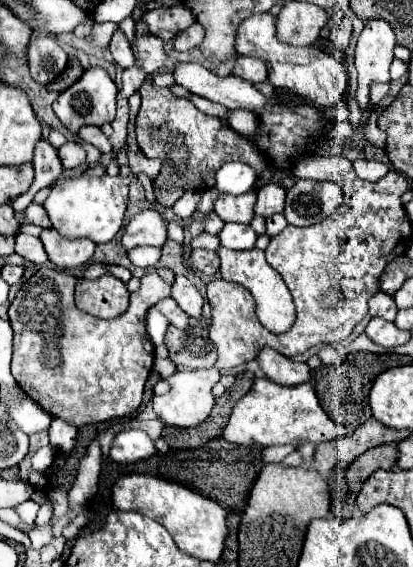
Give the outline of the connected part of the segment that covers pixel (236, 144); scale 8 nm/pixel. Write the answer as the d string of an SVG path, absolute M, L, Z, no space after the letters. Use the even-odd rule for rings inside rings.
M151 77L145 79L145 83L139 87L139 93L141 93L141 109L137 115L137 141L145 157L159 157L163 161L161 173L153 181L155 187L163 191L157 195L157 203L161 203L163 207L171 207L187 189L195 189L195 191L211 189L215 185L215 173L223 163L229 161L247 163L249 167L255 169L257 175L261 175L267 169L267 163L263 161L261 155L257 155L257 149L253 147L251 141L235 133L233 129L225 127L217 117L209 117L201 113L189 99L175 97L167 87L153 87ZM153 125L161 127L159 137L155 141L149 131ZM171 135L183 135L185 149L189 155L185 169L179 169L179 177L173 175L173 165L165 157L165 143Z

